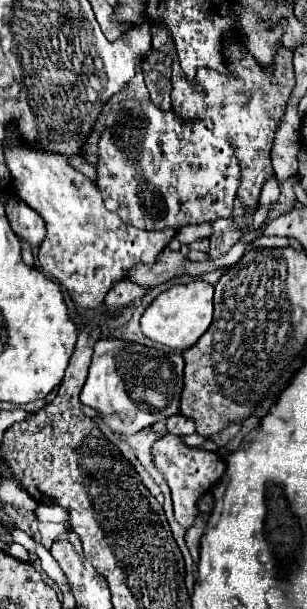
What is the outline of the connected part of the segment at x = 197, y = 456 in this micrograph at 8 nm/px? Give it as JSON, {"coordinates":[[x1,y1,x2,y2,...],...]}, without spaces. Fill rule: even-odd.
{"coordinates":[[164,434,152,444,152,460,154,466,160,470,164,480,168,482,172,490,172,502,174,502,174,514,178,524,188,530,194,522,194,518,200,514,198,510,198,500,208,488,214,488,220,478,226,472,226,462,218,452,210,452,204,448,190,448,180,436,174,434]]}

